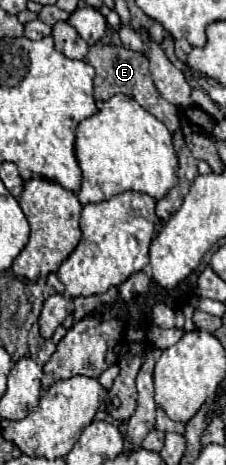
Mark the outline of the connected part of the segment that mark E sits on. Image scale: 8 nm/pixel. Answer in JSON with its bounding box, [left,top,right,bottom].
[85,43,179,131]

